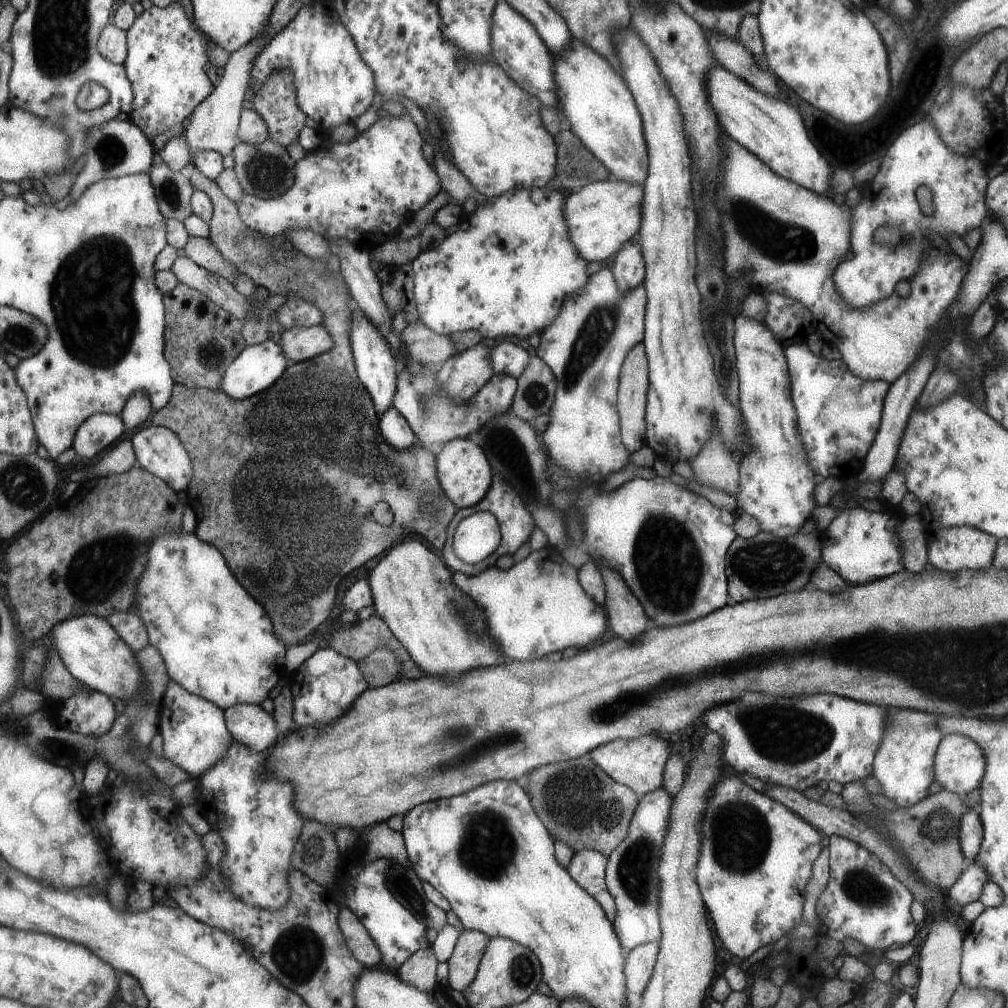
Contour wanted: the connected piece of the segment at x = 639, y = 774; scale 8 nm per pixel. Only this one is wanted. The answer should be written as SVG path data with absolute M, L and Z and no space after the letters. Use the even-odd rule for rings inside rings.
M652 734L630 740L606 742L605 745L597 746L596 749L588 752L586 756L590 756L602 770L606 771L606 774L610 775L610 778L624 786L629 786L642 796L664 785L664 772L669 762L670 748L665 740Z

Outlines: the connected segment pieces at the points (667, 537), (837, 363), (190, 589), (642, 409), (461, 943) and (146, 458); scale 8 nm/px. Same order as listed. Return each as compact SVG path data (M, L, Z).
M656 476L651 479L634 478L634 480L627 480L618 486L616 490L612 492L601 492L599 490L599 484L588 484L588 482L582 482L582 478L578 478L580 484L584 486L584 490L580 492L580 500L574 504L574 509L571 511L576 514L580 511L582 516L582 526L584 526L584 543L588 545L588 554L592 556L593 560L602 562L606 568L610 570L616 570L620 572L622 578L625 578L626 586L630 587L634 596L640 600L642 606L646 606L646 610L650 610L650 618L658 624L658 626L668 626L668 624L682 624L682 622L694 622L697 621L700 616L704 618L706 614L714 612L714 610L724 608L724 604L730 602L728 594L728 577L726 576L726 552L732 541L737 537L736 531L734 531L734 520L736 520L736 512L726 512L721 508L716 508L707 498L700 496L691 490L686 490L678 484L672 482L670 477Z
M806 342L792 343L784 350L792 375L797 423L810 462L814 462L814 470L818 470L822 478L834 476L847 481L857 477L877 440L884 416L885 397L892 386L882 380L858 378L842 359L828 360L818 356Z
M162 532L158 534L158 538L154 538L154 546L150 546L150 562L146 566L146 572L142 574L142 580L138 585L137 602L134 607L139 617L143 620L146 630L149 634L149 644L154 646L164 659L168 676L174 680L176 684L180 684L182 688L186 688L188 692L202 696L204 700L209 700L212 704L220 706L222 710L226 710L238 703L250 703L261 705L266 700L268 692L274 688L274 684L280 678L280 672L284 670L284 652L286 652L286 642L282 644L282 639L274 630L273 620L268 611L265 610L259 602L254 598L250 598L246 594L246 590L236 582L232 570L228 568L228 560L222 556L222 552L217 546L210 546L206 542L202 542L201 538L195 532Z
M643 342L629 350L620 376L617 406L622 420L622 442L630 455L645 445L646 394L649 388L649 362Z
M463 929L447 960L449 966L448 990L464 992L473 984L480 968L482 957L489 946L490 936L478 930Z
M152 424L138 430L131 441L138 465L145 467L150 474L165 479L178 493L186 492L190 482L193 481L193 462L189 457L189 451L186 450L184 443L173 430Z

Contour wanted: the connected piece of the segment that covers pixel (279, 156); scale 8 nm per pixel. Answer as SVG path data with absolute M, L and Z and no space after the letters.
M270 138L262 144L238 142L231 153L236 160L236 176L245 194L268 200L281 197L296 184L297 162L290 157L285 146L280 146Z

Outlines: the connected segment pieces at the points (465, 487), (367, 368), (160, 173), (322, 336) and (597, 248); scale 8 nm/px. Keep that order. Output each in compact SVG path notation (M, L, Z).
M467 437L455 438L439 446L435 453L439 481L458 509L477 505L489 493L493 486L493 468L482 446Z
M352 312L352 324L350 324L350 346L353 347L354 362L357 367L357 376L365 383L366 391L373 398L378 414L384 414L388 406L393 406L394 394L396 394L396 382L398 382L398 371L396 370L397 361L391 353L386 338L381 333L374 322L370 324L368 318L356 316Z
M159 151L154 152L149 176L156 188L161 213L167 220L176 219L184 222L187 216L193 214L191 196L194 188L191 182L182 173L174 172L162 160Z
M324 324L284 329L279 345L290 362L305 361L332 350L335 340Z
M596 181L570 194L565 216L571 239L588 262L604 262L622 248L640 228L640 202L645 200L645 182Z

